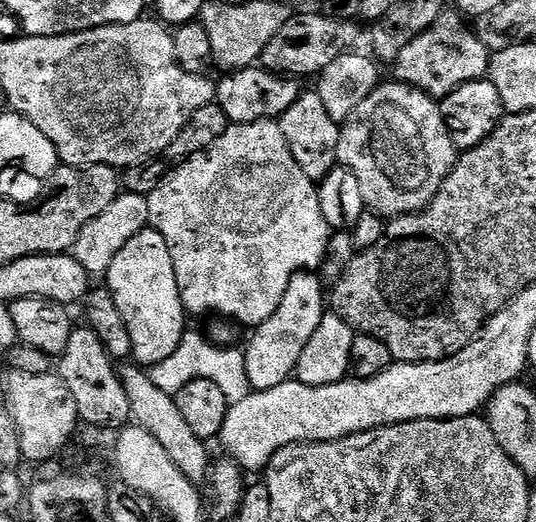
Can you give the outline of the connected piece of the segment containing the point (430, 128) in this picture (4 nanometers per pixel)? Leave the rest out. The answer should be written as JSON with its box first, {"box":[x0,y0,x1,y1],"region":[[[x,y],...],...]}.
{"box":[338,83,460,217],"region":[[[385,83],[377,86],[364,101],[360,101],[358,108],[341,124],[338,162],[354,174],[367,208],[374,214],[383,217],[412,215],[416,211],[423,211],[436,197],[442,182],[454,169],[460,151],[454,146],[444,125],[442,108],[435,100],[406,83]]]}

